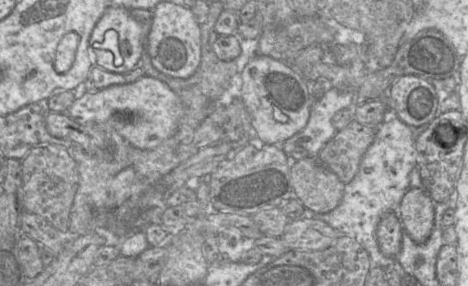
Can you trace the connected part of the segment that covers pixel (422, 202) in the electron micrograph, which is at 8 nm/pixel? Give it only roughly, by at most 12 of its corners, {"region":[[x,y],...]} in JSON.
{"region":[[410,188],[398,213],[417,244],[430,237],[434,202],[424,189]]}

